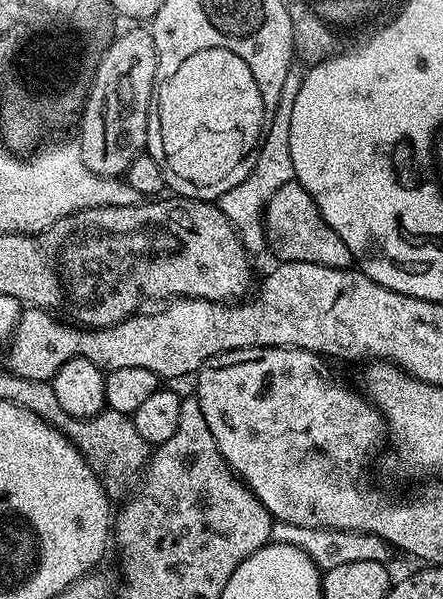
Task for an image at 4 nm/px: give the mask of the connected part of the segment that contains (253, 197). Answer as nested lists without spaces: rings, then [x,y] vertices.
[[[290,64],[287,79],[283,79],[283,88],[279,90],[279,103],[275,107],[271,127],[262,136],[247,179],[231,187],[231,191],[218,197],[215,202],[217,208],[223,211],[223,215],[227,215],[227,219],[233,224],[241,242],[245,244],[245,249],[251,255],[266,252],[265,208],[271,195],[275,195],[275,191],[279,191],[279,187],[283,187],[288,181],[294,180],[291,163],[291,107],[295,107],[295,99],[299,96],[299,87],[303,87],[306,72],[304,64]]]

